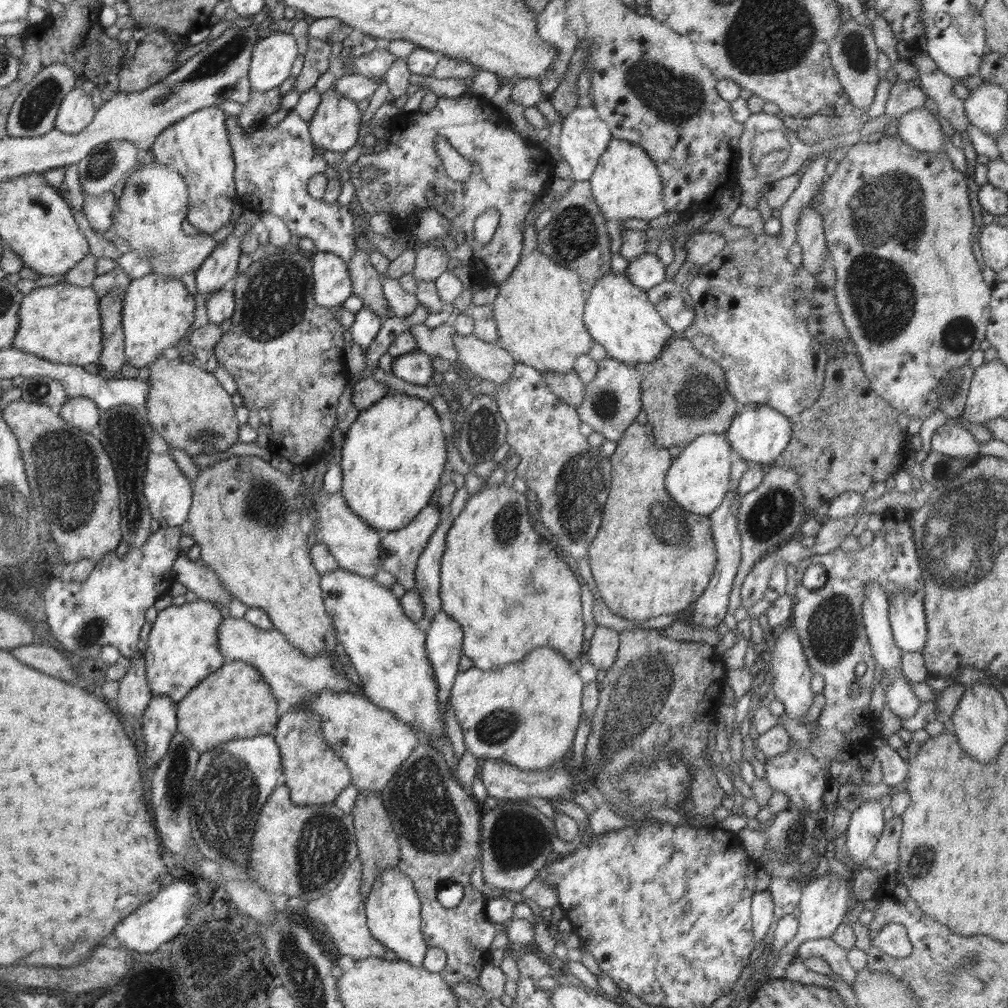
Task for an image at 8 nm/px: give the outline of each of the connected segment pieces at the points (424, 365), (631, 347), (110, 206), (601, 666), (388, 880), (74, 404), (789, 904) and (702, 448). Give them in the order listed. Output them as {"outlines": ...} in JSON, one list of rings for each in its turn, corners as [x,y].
{"outlines":[[[[419,349],[408,352],[408,354],[398,355],[392,361],[394,376],[412,384],[420,384],[420,386],[433,384],[432,374],[434,371],[431,356],[424,354]]],[[[612,271],[607,272],[602,278],[598,279],[597,284],[586,294],[583,323],[593,340],[606,350],[608,357],[633,365],[636,365],[637,362],[656,362],[668,338],[676,335],[662,320],[661,314],[656,310],[653,303],[649,301],[647,291],[634,286],[625,272],[618,275],[615,275]]],[[[104,193],[96,196],[84,195],[84,216],[95,230],[111,230],[114,221],[114,193]]],[[[597,626],[586,652],[590,662],[601,672],[608,670],[618,657],[619,633],[604,626]]],[[[385,868],[372,885],[365,900],[365,913],[370,934],[386,948],[394,951],[398,959],[412,966],[422,967],[428,950],[421,931],[421,902],[412,881],[398,868]]],[[[83,396],[68,397],[59,415],[70,425],[84,432],[92,432],[100,420],[99,408],[95,402]]],[[[771,878],[769,892],[774,901],[774,912],[777,919],[793,912],[799,906],[803,882],[793,878]]],[[[701,434],[683,447],[680,455],[671,461],[666,473],[665,487],[668,494],[692,514],[709,516],[721,505],[730,490],[730,466],[735,453],[726,434]]]]}

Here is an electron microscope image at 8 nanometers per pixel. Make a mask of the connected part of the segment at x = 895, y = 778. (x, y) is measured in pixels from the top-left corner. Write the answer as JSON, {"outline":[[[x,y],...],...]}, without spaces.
{"outline":[[[874,738],[872,745],[872,753],[881,764],[883,782],[891,788],[898,787],[909,777],[909,763],[902,759],[883,738]]]}

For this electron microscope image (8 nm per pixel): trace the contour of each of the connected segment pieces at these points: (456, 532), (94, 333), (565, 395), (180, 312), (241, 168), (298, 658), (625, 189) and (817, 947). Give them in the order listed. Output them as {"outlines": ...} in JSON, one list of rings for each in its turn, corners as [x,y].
{"outlines":[[[[505,483],[494,486],[485,484],[478,492],[471,494],[464,509],[456,516],[453,524],[447,530],[445,550],[441,557],[440,568],[439,597],[441,598],[441,611],[448,614],[454,622],[458,622],[463,628],[462,653],[472,660],[474,667],[480,670],[496,670],[514,661],[519,661],[526,657],[533,648],[541,646],[552,647],[569,661],[579,658],[582,654],[582,641],[584,640],[582,634],[585,625],[580,602],[581,586],[571,572],[569,565],[562,562],[543,540],[544,538],[534,531],[534,527],[530,523],[525,494],[512,489]]],[[[64,281],[37,288],[24,295],[18,314],[19,327],[12,348],[56,364],[83,367],[98,363],[103,332],[98,296],[91,286],[76,286]]],[[[574,370],[567,373],[544,373],[542,375],[549,389],[562,402],[573,407],[578,406],[582,402],[585,383]]],[[[152,274],[131,279],[122,307],[122,324],[124,333],[125,357],[128,364],[144,371],[164,350],[178,345],[188,328],[194,324],[194,296],[184,286],[181,279],[170,278],[168,274]]],[[[293,112],[275,130],[248,136],[235,116],[228,115],[226,131],[235,160],[235,191],[241,205],[257,213],[272,214],[287,224],[292,234],[310,238],[317,251],[336,254],[348,262],[358,250],[354,245],[354,218],[347,207],[326,204],[310,196],[307,184],[314,174],[328,167],[322,155],[316,154],[309,134],[309,122]]],[[[226,618],[226,620],[222,620],[222,623],[218,627],[218,648],[225,662],[230,660],[244,661],[258,670],[267,686],[272,690],[274,698],[277,698],[277,713],[279,716],[293,707],[300,706],[302,702],[307,702],[309,698],[318,696],[322,690],[330,690],[334,691],[334,693],[348,693],[358,691],[359,689],[357,681],[355,687],[350,687],[350,684],[356,679],[351,679],[351,682],[348,682],[348,679],[335,669],[333,658],[330,655],[326,653],[313,657],[305,655],[301,650],[292,646],[287,641],[286,635],[283,635],[276,627],[270,630],[264,630],[250,624],[244,618]]],[[[613,139],[602,153],[589,181],[593,198],[606,220],[642,218],[648,221],[667,212],[662,179],[654,161],[644,149],[630,142]]],[[[831,938],[802,941],[796,952],[796,956],[799,958],[812,958],[813,956],[823,958],[834,973],[840,974],[840,978],[852,986],[857,970],[850,965],[846,955],[847,951],[838,946]]]]}

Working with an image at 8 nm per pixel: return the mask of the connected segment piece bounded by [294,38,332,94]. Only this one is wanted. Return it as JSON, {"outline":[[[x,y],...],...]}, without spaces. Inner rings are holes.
{"outline":[[[309,38],[308,50],[303,55],[303,70],[295,78],[294,90],[300,94],[307,92],[316,85],[322,74],[329,71],[331,45],[330,42]]]}

